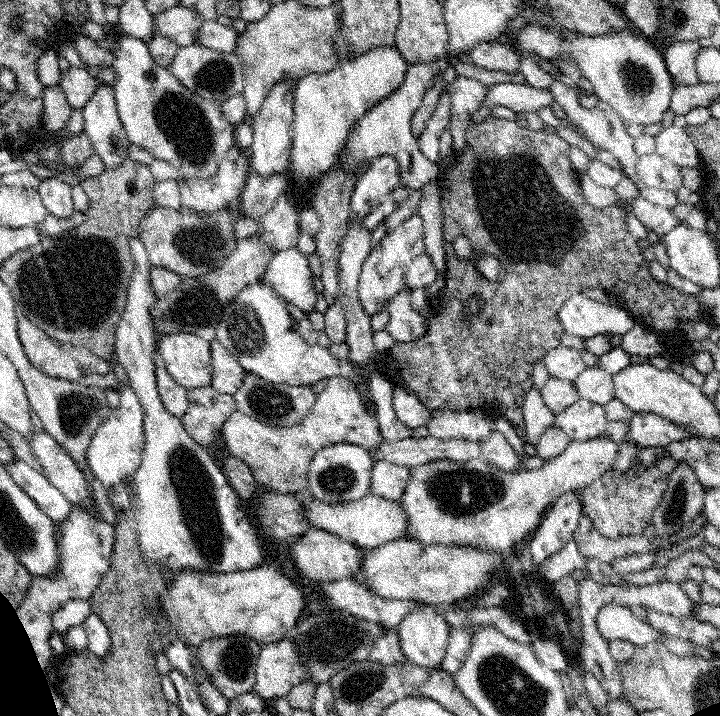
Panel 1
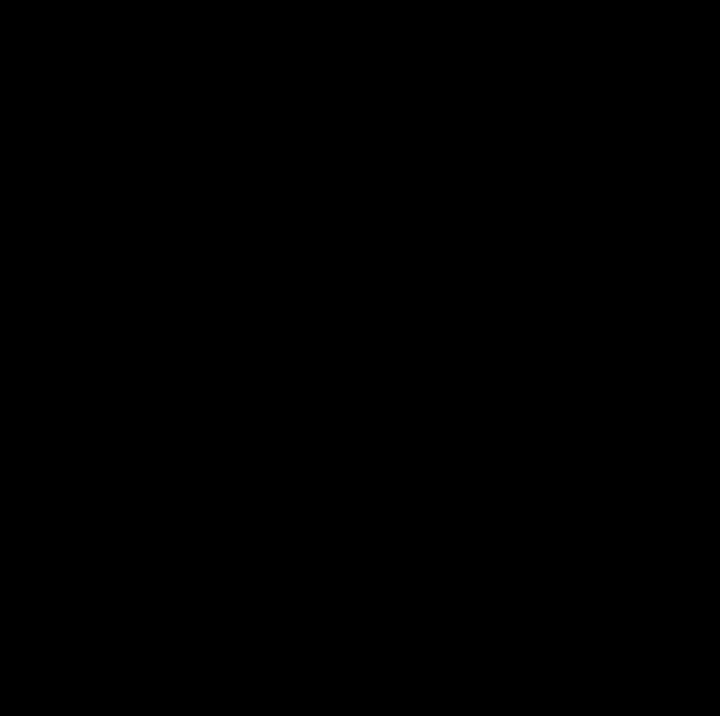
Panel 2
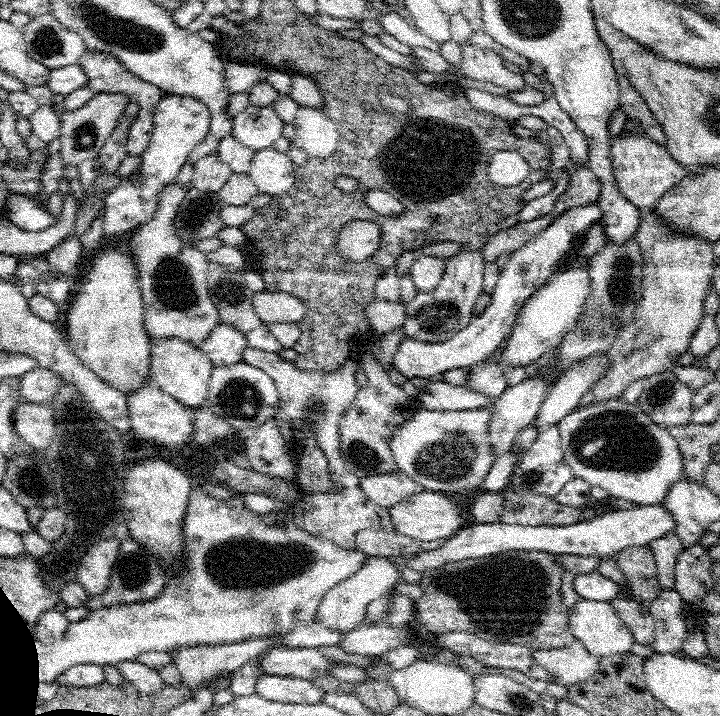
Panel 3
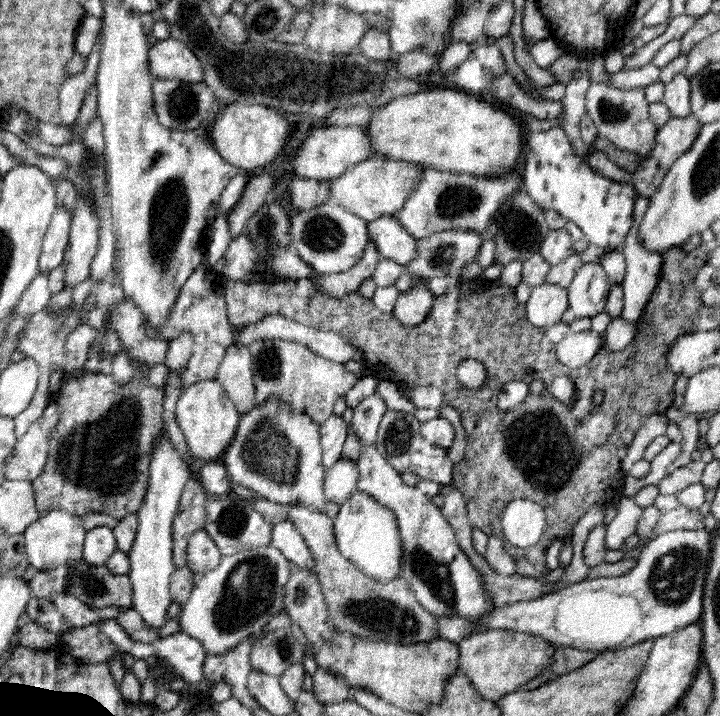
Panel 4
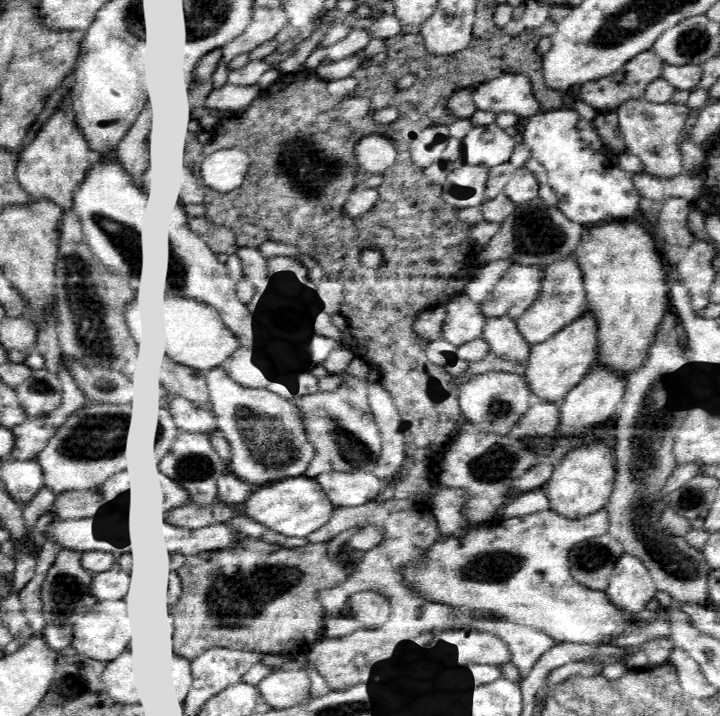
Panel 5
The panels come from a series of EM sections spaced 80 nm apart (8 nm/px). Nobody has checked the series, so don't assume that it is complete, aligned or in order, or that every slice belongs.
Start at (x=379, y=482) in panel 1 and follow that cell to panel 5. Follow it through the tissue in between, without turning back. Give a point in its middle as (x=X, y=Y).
(x=505, y=344)

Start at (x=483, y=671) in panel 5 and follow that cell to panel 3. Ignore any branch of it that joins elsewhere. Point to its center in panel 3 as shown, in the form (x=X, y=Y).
(x=284, y=689)

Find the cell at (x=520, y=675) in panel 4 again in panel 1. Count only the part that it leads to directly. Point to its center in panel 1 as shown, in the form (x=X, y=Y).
(x=422, y=35)

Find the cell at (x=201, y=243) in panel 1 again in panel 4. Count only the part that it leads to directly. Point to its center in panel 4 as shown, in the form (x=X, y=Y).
(x=189, y=516)

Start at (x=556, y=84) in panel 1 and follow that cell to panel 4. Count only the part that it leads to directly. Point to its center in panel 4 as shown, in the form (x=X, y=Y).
(x=628, y=513)

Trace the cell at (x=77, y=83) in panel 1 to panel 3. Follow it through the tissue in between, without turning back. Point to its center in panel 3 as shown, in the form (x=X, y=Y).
(x=694, y=505)

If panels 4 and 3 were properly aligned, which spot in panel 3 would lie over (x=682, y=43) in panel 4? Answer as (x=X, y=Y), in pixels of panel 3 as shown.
(x=6, y=84)

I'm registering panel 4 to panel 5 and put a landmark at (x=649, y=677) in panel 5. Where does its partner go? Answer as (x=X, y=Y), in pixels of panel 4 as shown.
(x=69, y=30)

